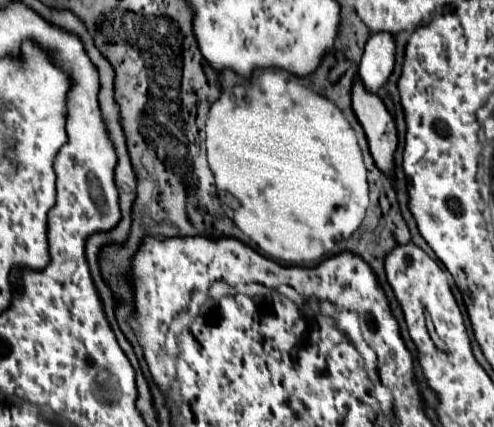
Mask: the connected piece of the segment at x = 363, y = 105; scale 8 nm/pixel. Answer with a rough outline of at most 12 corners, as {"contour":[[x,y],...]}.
{"contour":[[359,77],[353,111],[375,165],[395,179],[395,121]]}

